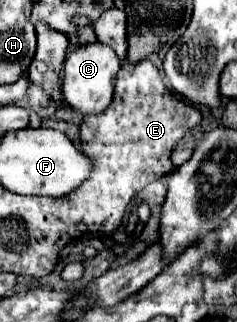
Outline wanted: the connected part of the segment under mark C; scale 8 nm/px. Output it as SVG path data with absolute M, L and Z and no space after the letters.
M92 42L68 52L64 62L64 78L62 88L68 104L82 114L96 114L108 108L114 94L114 80L120 70L120 58L110 50L110 46L102 42Z

